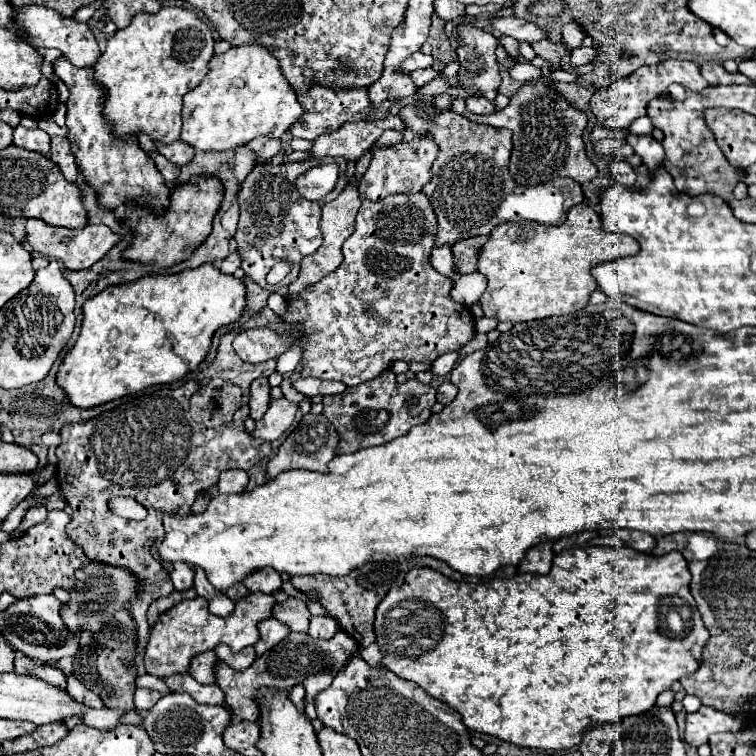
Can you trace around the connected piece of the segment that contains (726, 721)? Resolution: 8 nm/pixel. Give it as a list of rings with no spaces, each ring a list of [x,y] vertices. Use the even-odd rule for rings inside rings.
[[[700,706],[696,714],[686,716],[686,732],[684,738],[690,746],[708,744],[708,736],[714,732],[734,732],[742,722],[732,714],[722,714],[710,706]]]

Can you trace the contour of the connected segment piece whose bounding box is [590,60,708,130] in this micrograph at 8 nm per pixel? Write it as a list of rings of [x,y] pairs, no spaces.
[[[664,60],[664,62],[654,64],[654,66],[638,68],[634,74],[630,74],[630,76],[618,80],[618,82],[614,82],[610,88],[598,90],[592,96],[592,100],[590,100],[592,114],[596,116],[596,122],[600,126],[604,126],[604,128],[626,130],[636,118],[646,116],[648,102],[652,98],[656,98],[656,96],[662,96],[672,82],[678,82],[678,84],[686,86],[692,92],[704,90],[708,86],[708,82],[702,78],[700,68],[698,68],[696,62],[690,62],[690,60]]]

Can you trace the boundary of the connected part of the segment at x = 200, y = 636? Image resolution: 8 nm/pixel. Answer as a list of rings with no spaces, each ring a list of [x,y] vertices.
[[[250,594],[248,598],[236,602],[236,610],[230,618],[218,618],[210,614],[208,602],[204,598],[198,596],[194,600],[184,600],[182,604],[174,606],[174,610],[162,614],[162,618],[152,628],[152,636],[146,644],[146,654],[144,654],[146,672],[162,678],[174,674],[188,674],[192,658],[196,658],[206,650],[214,650],[218,644],[230,646],[232,652],[256,644],[258,640],[256,624],[262,618],[272,616],[272,606],[274,606],[274,596]]]

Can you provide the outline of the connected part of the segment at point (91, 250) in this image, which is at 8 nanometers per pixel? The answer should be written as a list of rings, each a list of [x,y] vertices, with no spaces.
[[[28,220],[26,222],[26,234],[28,234],[28,242],[32,244],[34,250],[38,250],[44,256],[62,260],[68,270],[84,270],[84,268],[90,268],[102,256],[106,256],[106,252],[112,246],[116,246],[122,240],[122,236],[118,236],[116,232],[112,232],[104,224],[98,224],[98,226],[88,224],[88,226],[80,228],[80,230],[68,230],[68,228],[50,226],[44,220]]]

